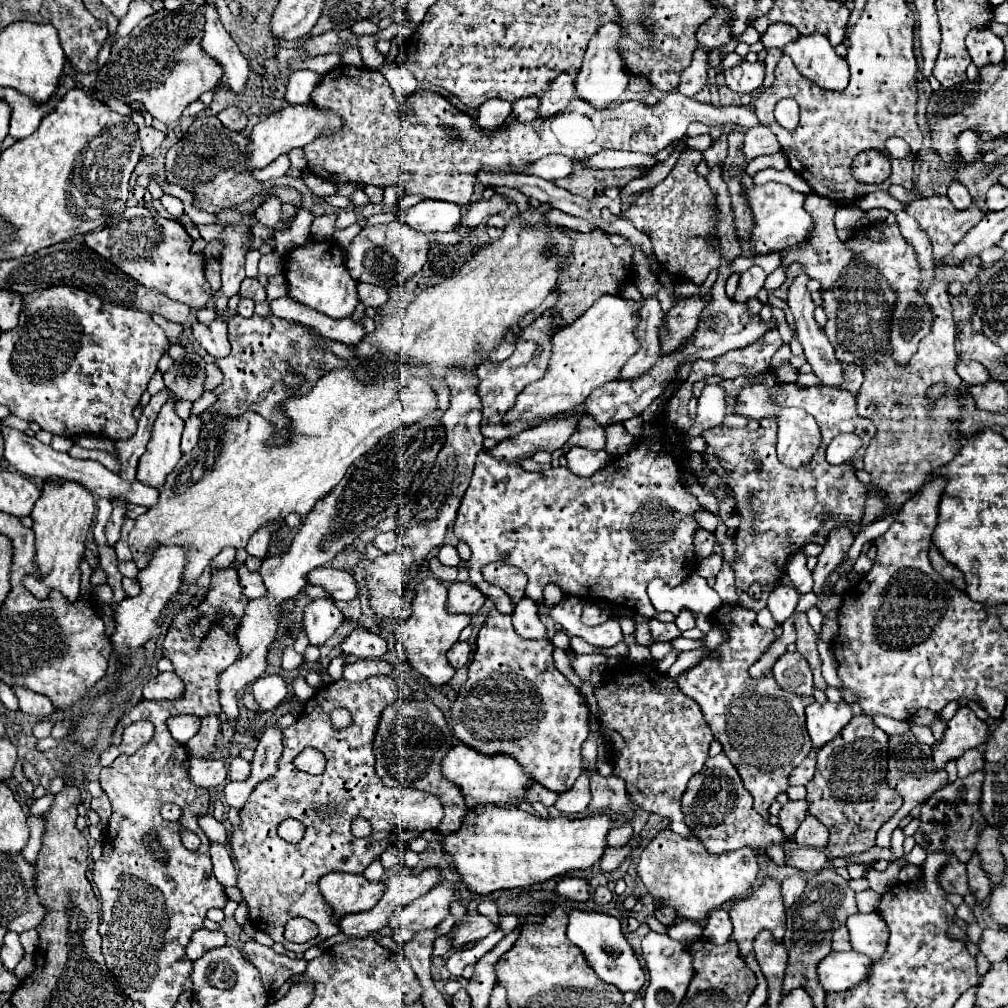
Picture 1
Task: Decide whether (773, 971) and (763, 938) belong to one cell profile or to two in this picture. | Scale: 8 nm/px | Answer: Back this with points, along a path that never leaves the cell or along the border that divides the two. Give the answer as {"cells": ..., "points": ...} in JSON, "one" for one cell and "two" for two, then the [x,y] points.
{"cells":"one","points":[[764,961]]}

